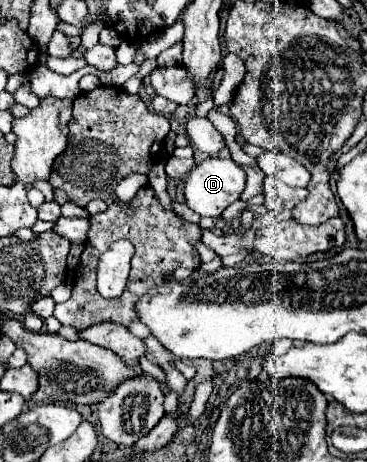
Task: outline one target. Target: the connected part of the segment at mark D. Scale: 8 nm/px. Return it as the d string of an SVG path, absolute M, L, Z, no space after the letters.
M205 158L185 178L183 196L185 196L185 204L199 216L217 218L223 214L227 206L231 206L241 196L243 188L245 188L245 172L237 162L221 160L221 158Z

